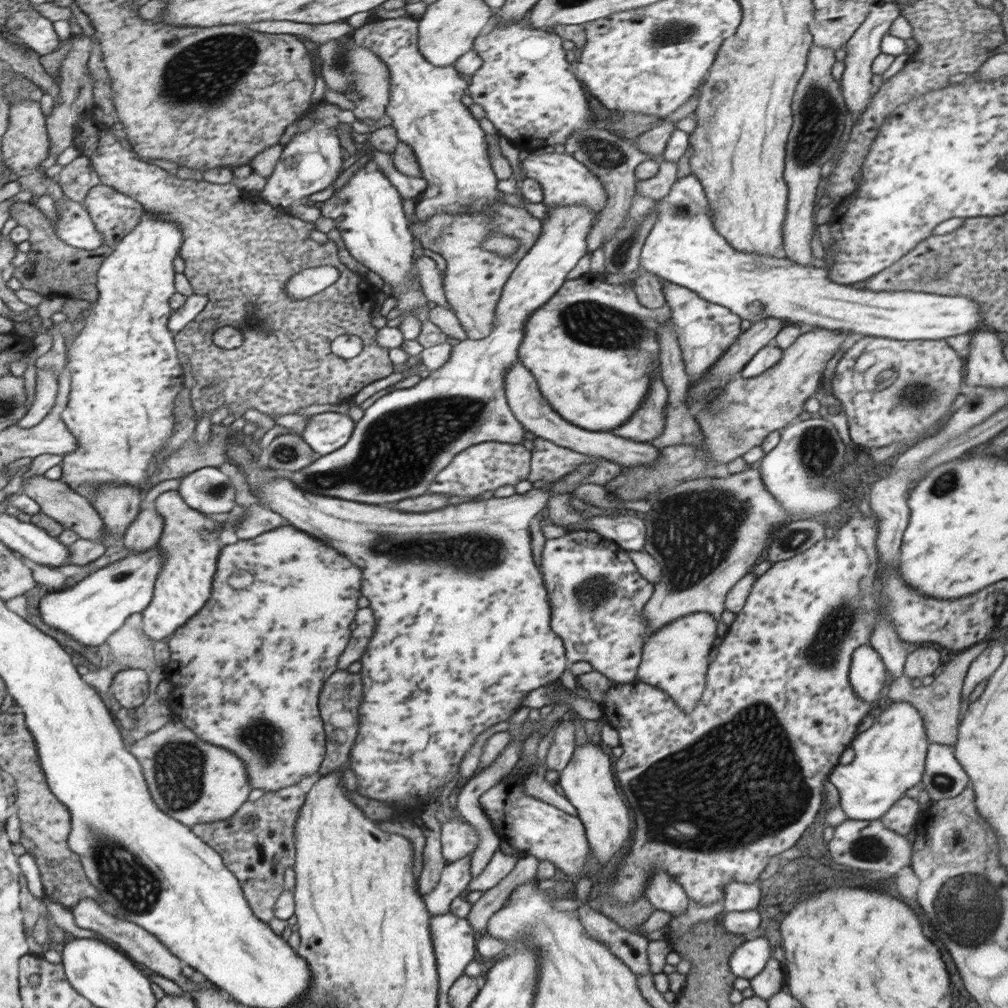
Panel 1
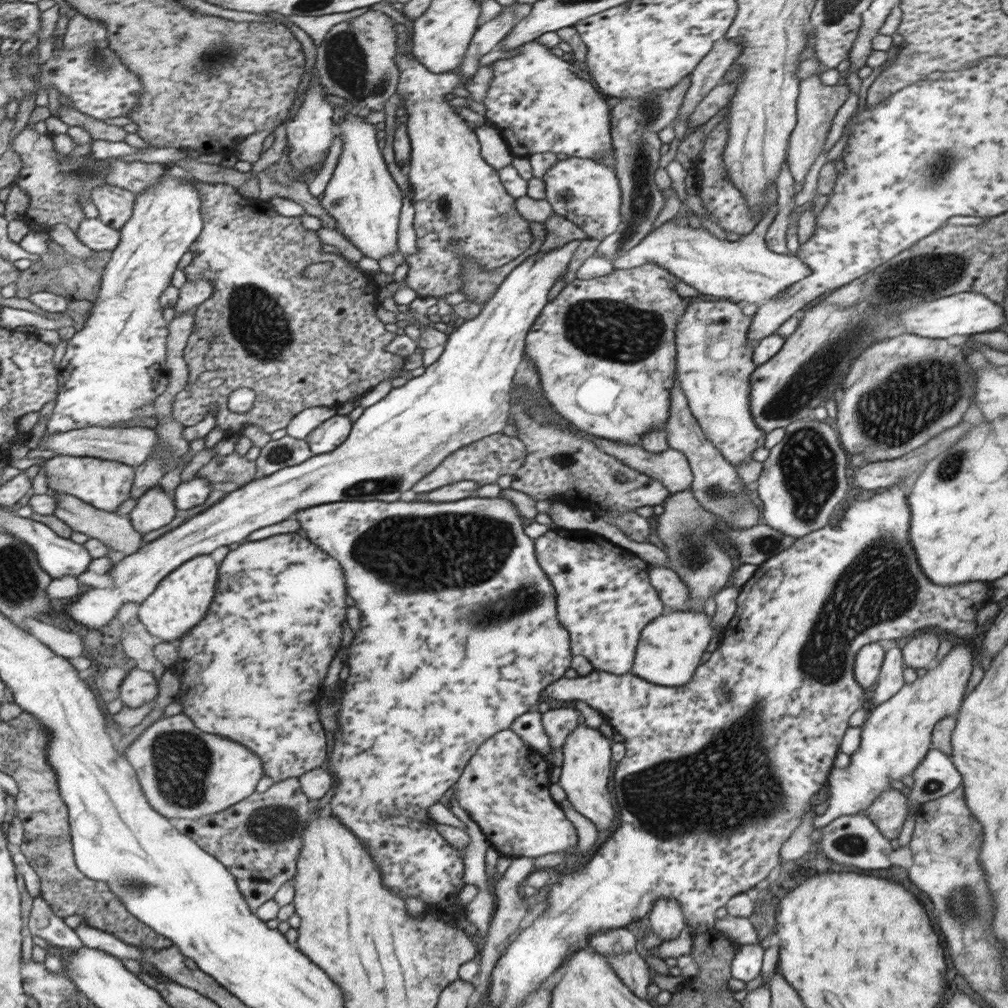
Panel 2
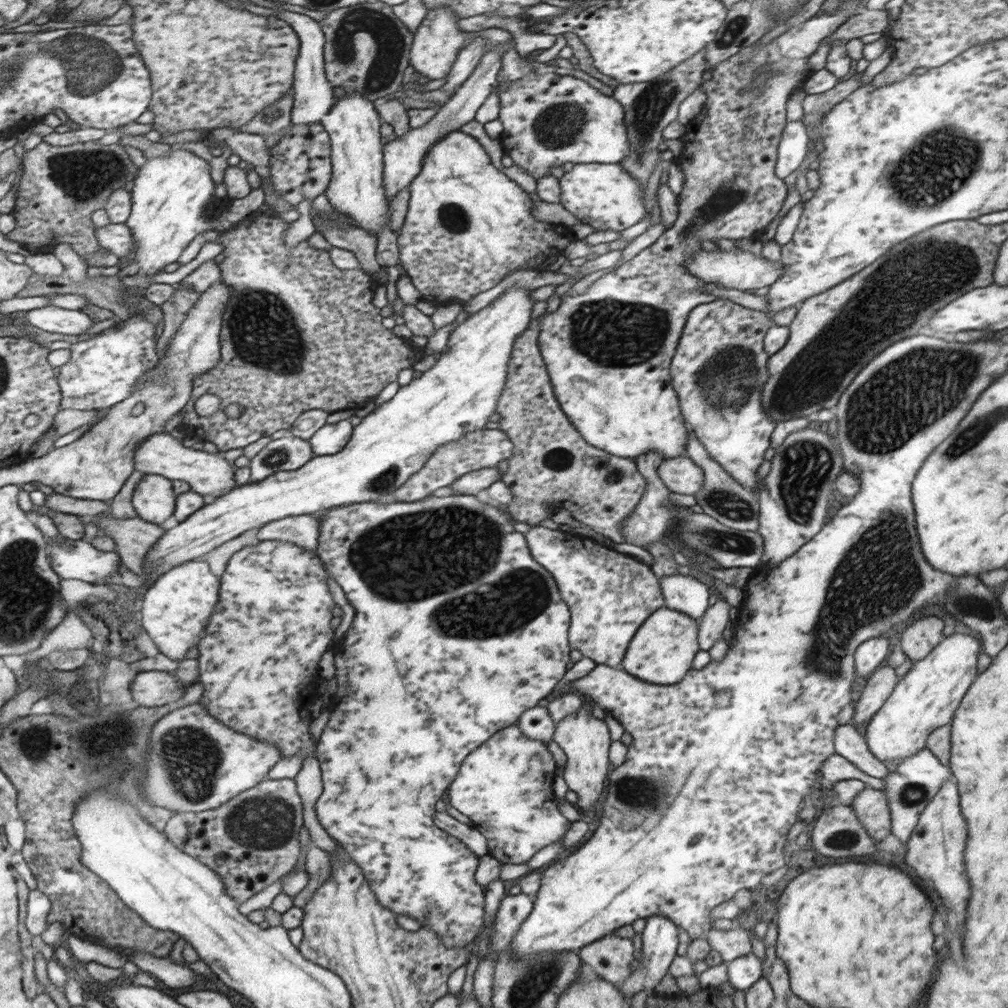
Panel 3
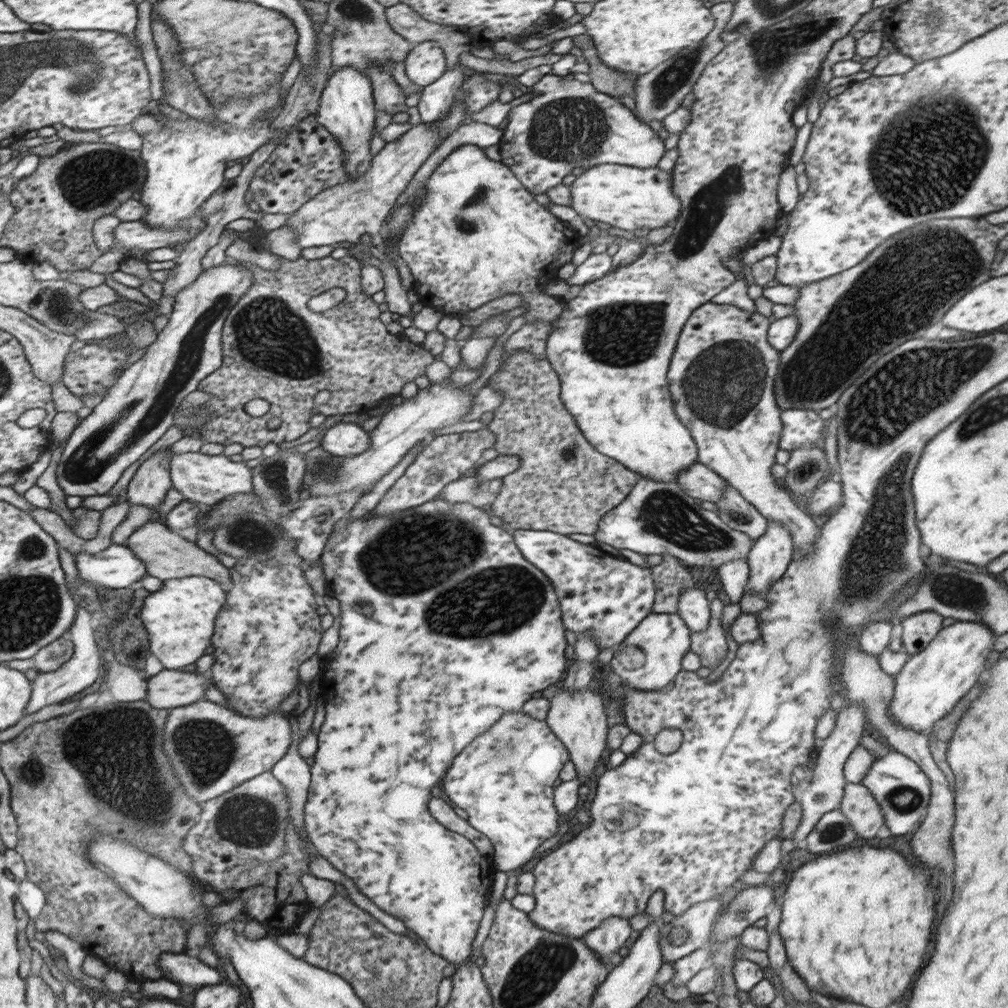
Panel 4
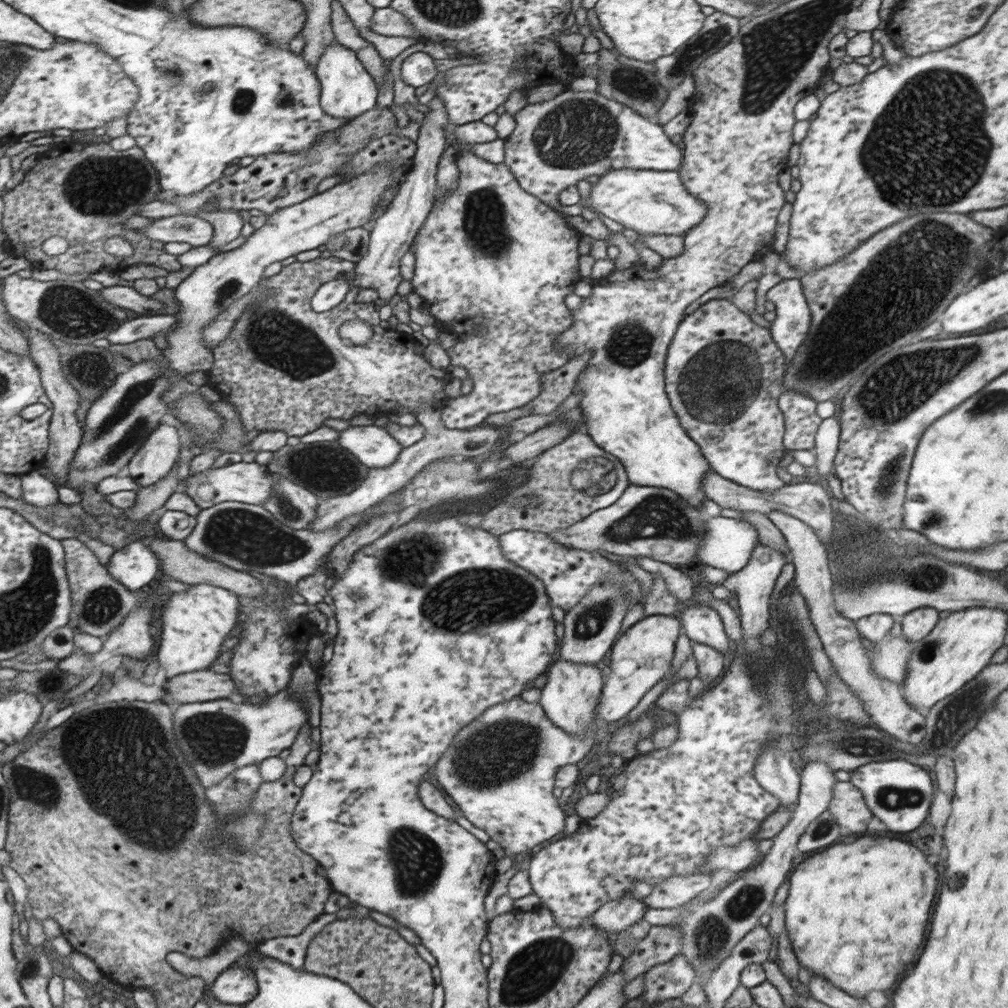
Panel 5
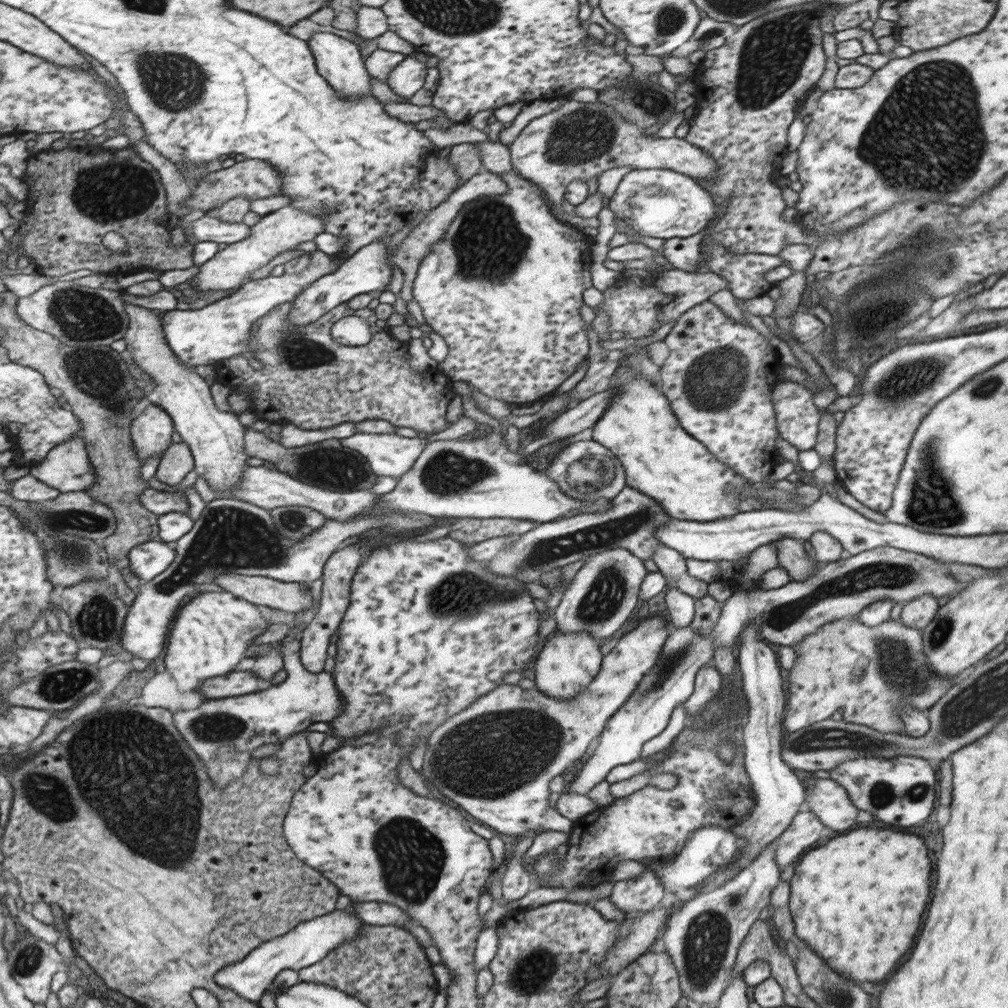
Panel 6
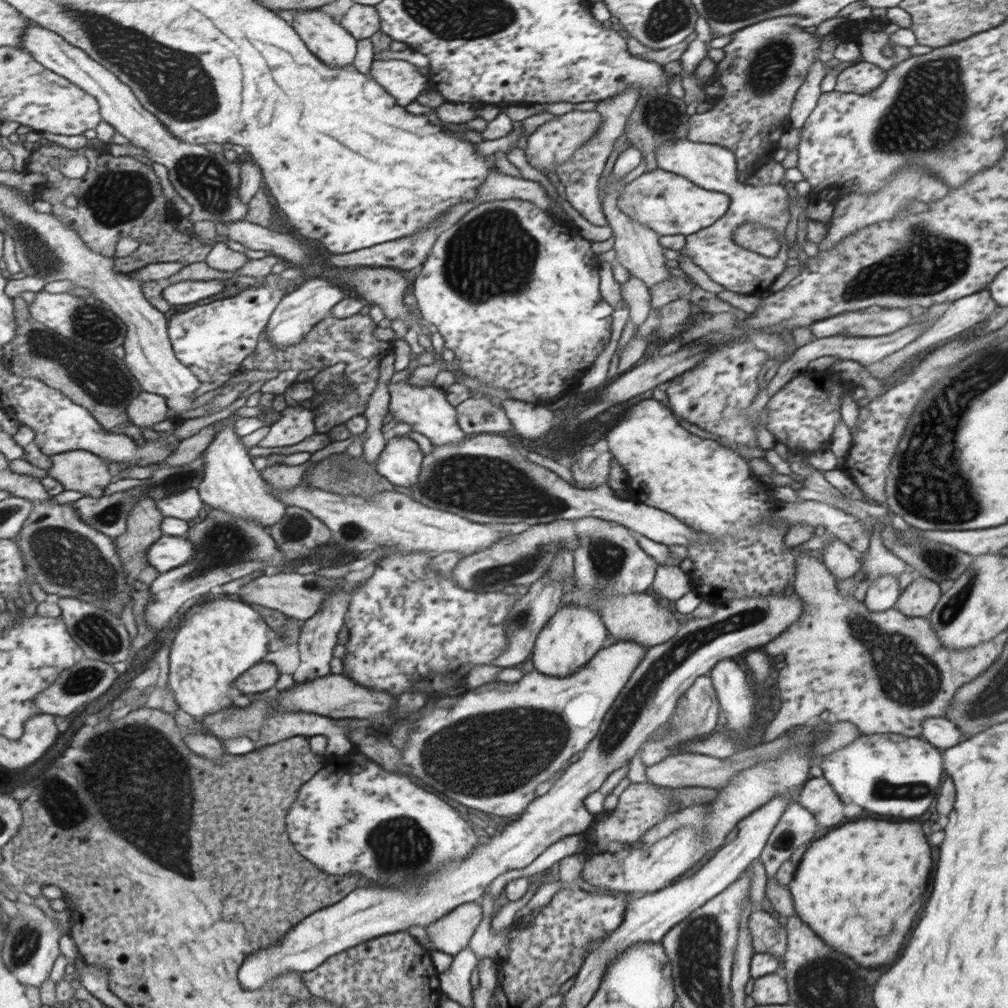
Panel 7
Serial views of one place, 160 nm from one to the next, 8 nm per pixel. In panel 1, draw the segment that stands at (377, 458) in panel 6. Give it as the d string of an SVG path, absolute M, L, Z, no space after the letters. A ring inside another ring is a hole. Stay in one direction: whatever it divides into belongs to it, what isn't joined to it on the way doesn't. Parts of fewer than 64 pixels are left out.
M324 412L309 418L301 437L314 452L324 456L344 446L354 427L355 422L346 414Z

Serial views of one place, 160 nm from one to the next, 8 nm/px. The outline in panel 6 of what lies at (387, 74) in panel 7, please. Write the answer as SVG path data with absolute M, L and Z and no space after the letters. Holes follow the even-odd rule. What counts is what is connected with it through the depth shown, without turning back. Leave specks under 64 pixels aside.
M407 55L396 68L393 68L387 84L398 96L407 100L424 86L427 70L426 64Z

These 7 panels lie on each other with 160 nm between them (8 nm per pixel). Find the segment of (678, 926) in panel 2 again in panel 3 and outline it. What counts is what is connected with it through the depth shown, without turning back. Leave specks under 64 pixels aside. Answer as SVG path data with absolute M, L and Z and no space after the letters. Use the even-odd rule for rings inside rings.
M655 914L647 918L641 933L643 945L638 953L640 969L631 972L627 982L616 985L626 997L637 992L654 989L668 972L678 950L678 928L667 916Z

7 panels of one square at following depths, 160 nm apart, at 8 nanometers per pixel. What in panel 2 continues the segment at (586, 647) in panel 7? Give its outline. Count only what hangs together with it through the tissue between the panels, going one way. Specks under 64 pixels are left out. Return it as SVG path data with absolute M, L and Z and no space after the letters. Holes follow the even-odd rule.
M578 724L568 735L562 747L562 771L558 784L566 792L567 799L572 803L574 810L592 821L600 832L608 830L616 818L608 790L608 780L612 776L611 743L612 740L606 739L598 728Z

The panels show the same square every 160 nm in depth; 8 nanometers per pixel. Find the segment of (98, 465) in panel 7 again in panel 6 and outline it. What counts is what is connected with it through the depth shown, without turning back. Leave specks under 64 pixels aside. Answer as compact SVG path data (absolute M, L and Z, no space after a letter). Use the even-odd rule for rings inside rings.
M82 436L57 444L41 461L30 465L30 475L48 486L56 487L61 493L85 491L96 479Z

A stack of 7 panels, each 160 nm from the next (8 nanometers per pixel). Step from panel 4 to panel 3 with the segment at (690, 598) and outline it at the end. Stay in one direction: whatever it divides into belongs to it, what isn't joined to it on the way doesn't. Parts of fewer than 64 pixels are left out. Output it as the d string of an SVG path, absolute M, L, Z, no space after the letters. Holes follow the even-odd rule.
M680 573L659 579L665 607L700 620L708 608L710 590L694 577Z

